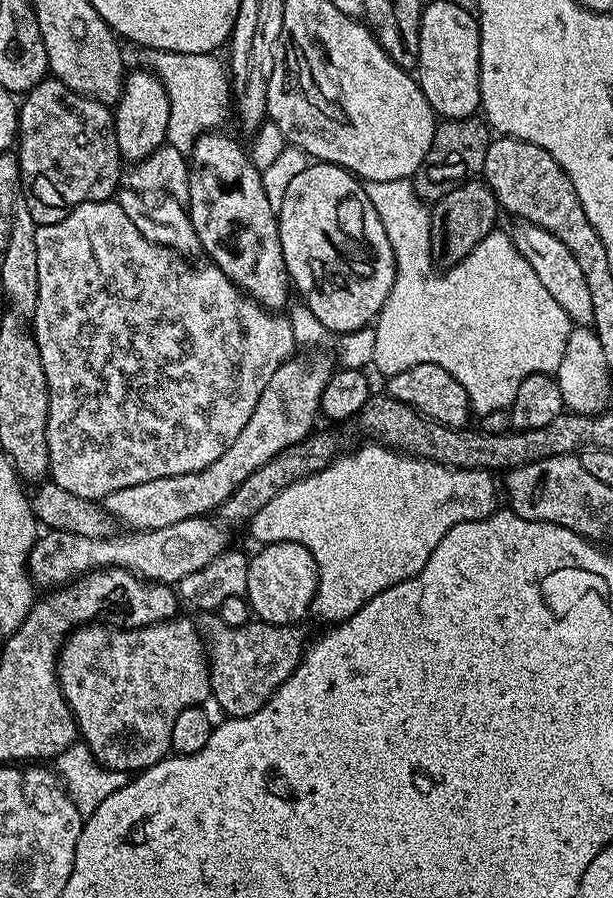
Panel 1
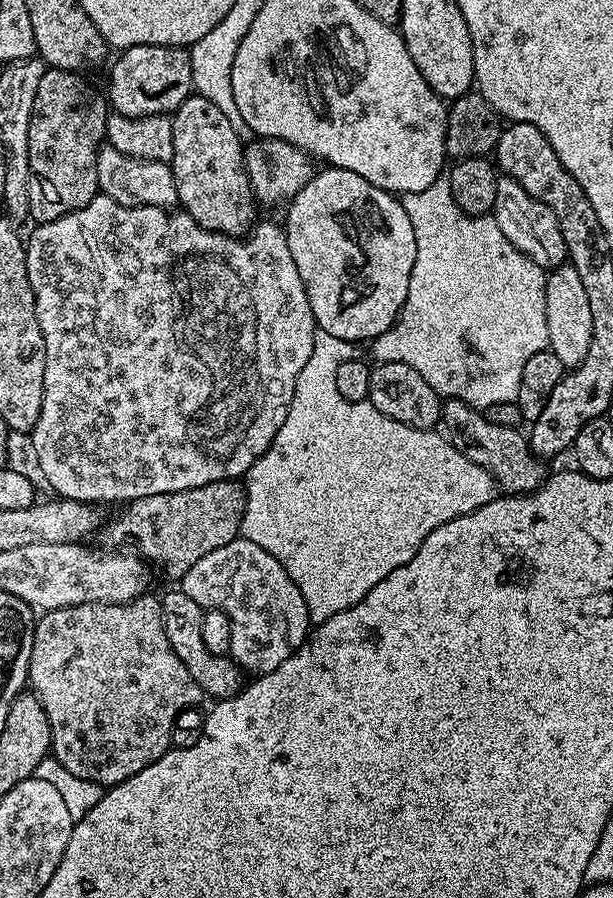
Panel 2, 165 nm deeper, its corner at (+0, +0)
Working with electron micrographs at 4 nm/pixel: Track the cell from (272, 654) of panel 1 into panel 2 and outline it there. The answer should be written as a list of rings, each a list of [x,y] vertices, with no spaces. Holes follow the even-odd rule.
[[[182,590],[163,593],[160,596],[162,606],[162,626],[166,626],[166,638],[170,638],[170,646],[178,658],[182,658],[182,666],[190,670],[194,682],[198,682],[201,693],[205,697],[212,696],[213,701],[228,700],[237,696],[242,690],[241,669],[235,660],[228,656],[219,656],[206,650],[206,642],[202,642],[202,618],[205,609],[201,608],[194,598],[190,598]]]

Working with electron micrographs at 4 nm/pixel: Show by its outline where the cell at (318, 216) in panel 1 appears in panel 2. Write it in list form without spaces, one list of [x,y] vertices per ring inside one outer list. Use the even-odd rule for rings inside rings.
[[[331,166],[321,169],[287,205],[290,254],[294,254],[294,266],[298,266],[298,274],[302,274],[302,286],[306,286],[317,329],[334,334],[334,338],[371,342],[396,323],[406,302],[416,257],[414,226],[410,226],[410,214],[406,214],[403,199],[366,182],[366,178],[354,174],[354,170]]]

